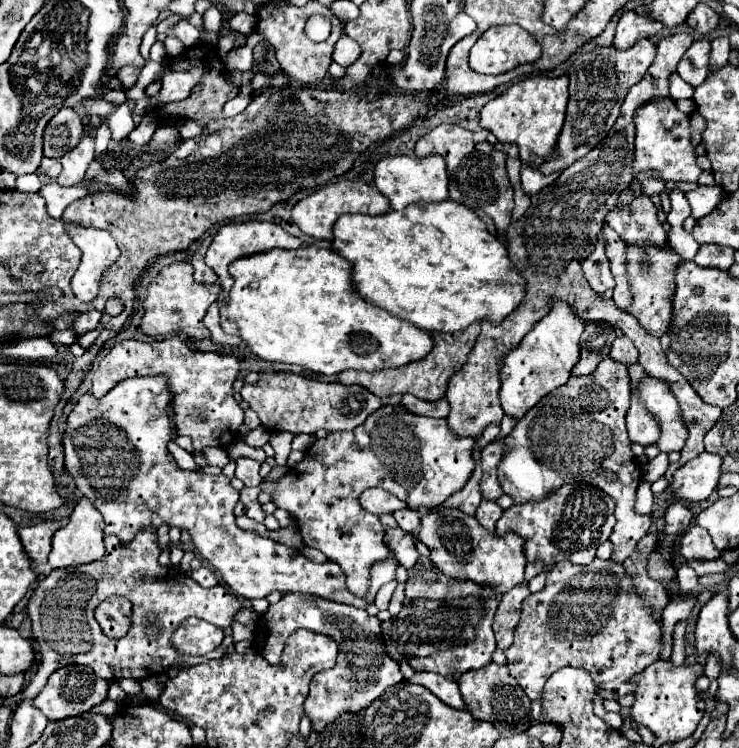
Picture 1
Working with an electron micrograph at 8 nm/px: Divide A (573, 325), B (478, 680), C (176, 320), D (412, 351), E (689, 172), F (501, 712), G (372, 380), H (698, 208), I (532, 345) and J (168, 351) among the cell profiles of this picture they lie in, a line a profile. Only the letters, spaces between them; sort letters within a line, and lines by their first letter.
A I
B F
C
D
E
G
H
J

